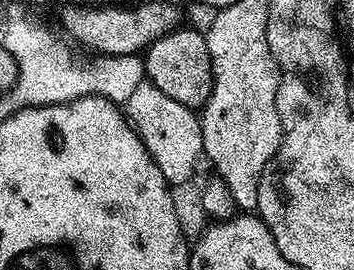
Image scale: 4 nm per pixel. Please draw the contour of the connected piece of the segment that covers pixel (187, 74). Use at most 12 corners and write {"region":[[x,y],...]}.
{"region":[[182,26],[143,59],[162,94],[203,109],[214,77],[203,31]]}

